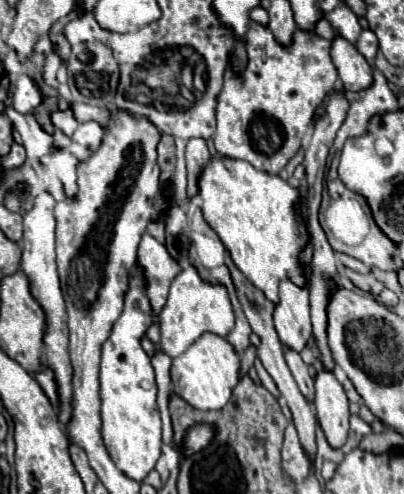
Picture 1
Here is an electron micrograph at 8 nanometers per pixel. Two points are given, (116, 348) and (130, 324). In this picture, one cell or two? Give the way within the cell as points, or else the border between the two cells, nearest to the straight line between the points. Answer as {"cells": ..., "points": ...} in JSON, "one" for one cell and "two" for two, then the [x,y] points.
{"cells":"one","points":[[124,337]]}

